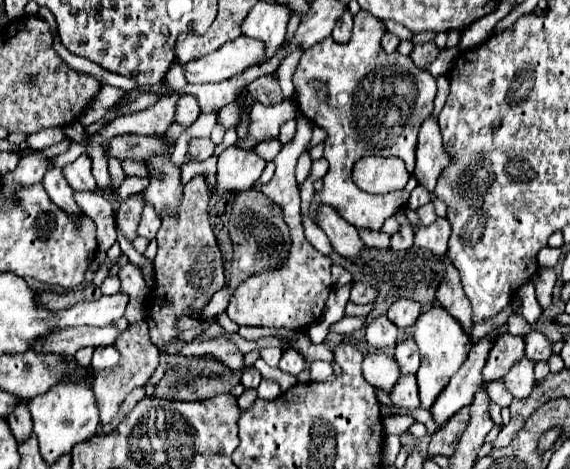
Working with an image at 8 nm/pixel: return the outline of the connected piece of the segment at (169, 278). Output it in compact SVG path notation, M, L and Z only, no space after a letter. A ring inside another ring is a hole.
M204 175L194 177L182 193L180 211L176 215L164 215L162 227L156 233L158 241L158 253L154 259L156 269L156 287L150 293L150 305L148 307L148 325L150 325L150 337L156 347L166 347L168 353L180 353L188 357L202 357L212 355L220 359L226 367L238 371L244 367L244 355L238 351L238 347L224 337L216 339L194 339L188 343L178 341L178 329L176 329L176 317L180 315L192 315L194 311L202 309L210 297L224 287L224 269L222 269L222 257L216 243L216 237L210 229L208 221L208 185ZM158 303L162 307L158 307Z

